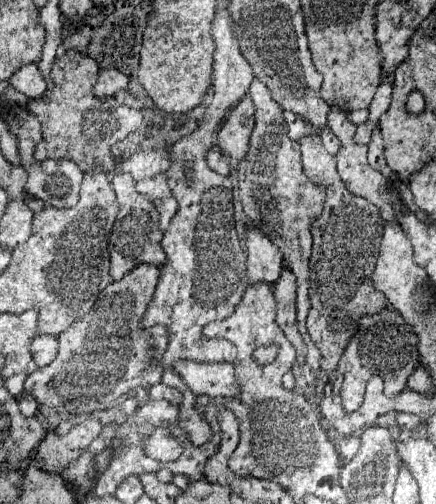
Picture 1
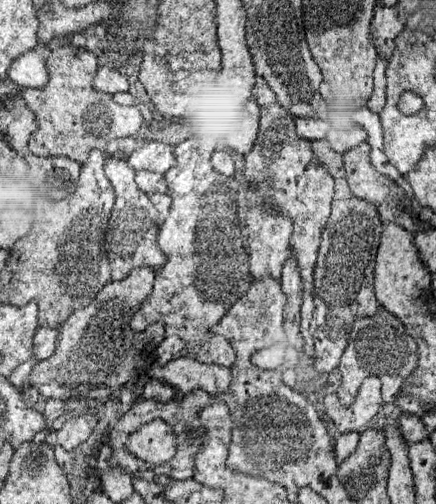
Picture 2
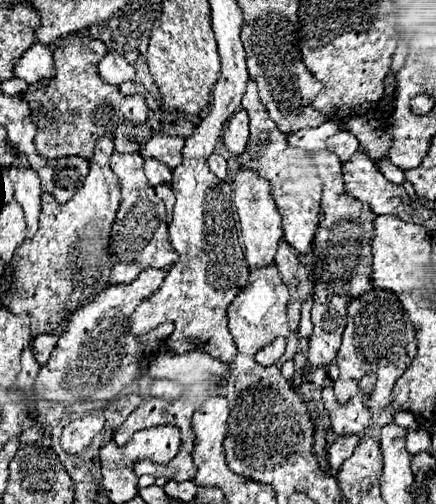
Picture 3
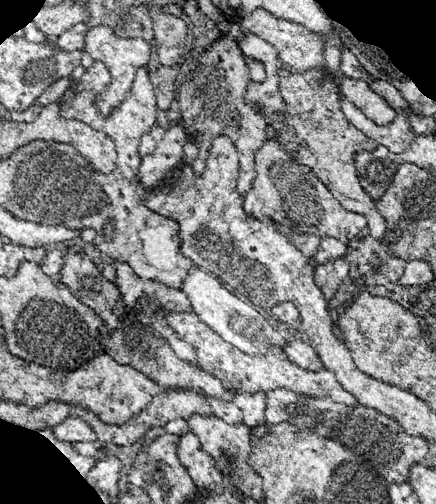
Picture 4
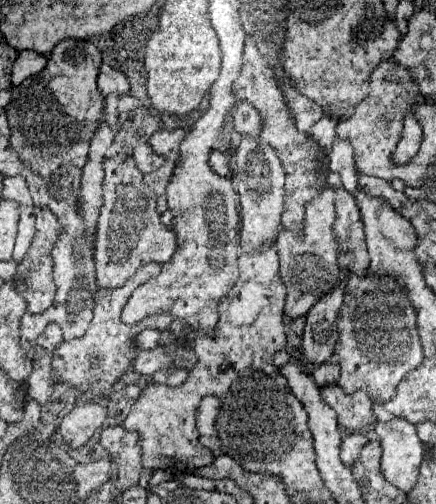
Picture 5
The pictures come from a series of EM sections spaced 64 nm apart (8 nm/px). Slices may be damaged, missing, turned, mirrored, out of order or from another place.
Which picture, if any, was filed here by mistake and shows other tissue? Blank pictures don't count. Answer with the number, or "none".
none

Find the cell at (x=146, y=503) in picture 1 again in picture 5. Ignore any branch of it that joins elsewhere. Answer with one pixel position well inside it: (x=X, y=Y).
(x=135, y=499)

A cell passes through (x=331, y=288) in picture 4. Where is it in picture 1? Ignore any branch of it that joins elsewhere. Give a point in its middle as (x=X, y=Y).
(x=143, y=165)

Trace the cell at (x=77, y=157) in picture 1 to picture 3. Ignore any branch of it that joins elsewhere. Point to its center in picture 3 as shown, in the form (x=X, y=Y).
(x=74, y=109)

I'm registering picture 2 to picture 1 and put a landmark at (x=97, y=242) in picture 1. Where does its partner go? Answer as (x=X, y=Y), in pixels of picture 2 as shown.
(x=96, y=239)

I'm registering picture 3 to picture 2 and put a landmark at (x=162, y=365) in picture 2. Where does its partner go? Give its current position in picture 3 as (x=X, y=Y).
(x=170, y=365)

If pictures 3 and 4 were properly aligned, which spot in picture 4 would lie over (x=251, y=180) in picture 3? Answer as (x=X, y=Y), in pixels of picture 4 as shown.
(x=253, y=332)

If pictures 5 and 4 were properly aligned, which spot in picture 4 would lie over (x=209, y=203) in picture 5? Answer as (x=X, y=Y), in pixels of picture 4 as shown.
(x=260, y=276)

